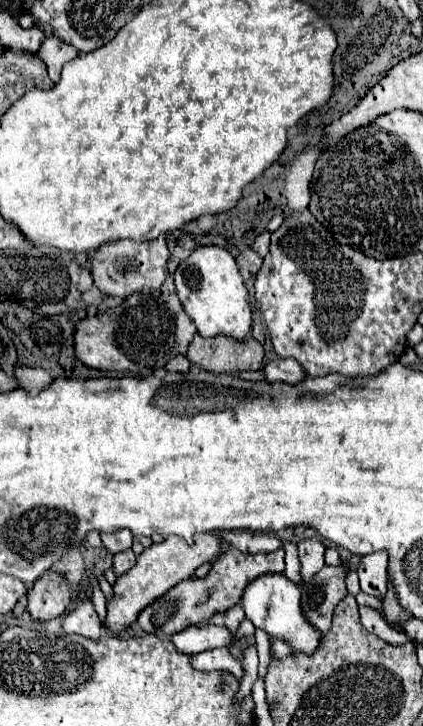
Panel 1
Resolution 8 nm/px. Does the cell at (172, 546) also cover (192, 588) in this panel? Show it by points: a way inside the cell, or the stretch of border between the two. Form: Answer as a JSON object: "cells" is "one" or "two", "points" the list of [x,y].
{"cells":"two","points":[[135,627],[139,613],[147,605],[165,595],[167,591],[170,591],[181,581],[186,581],[194,576]]}

